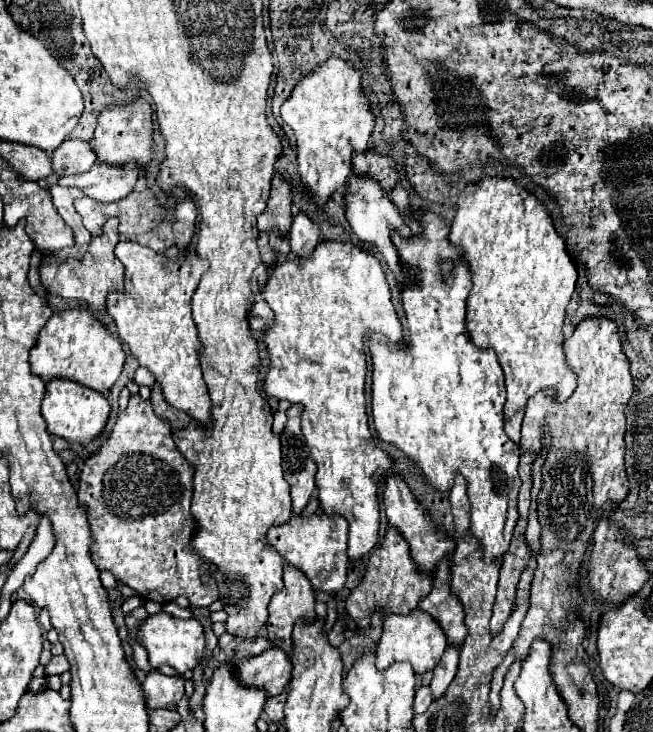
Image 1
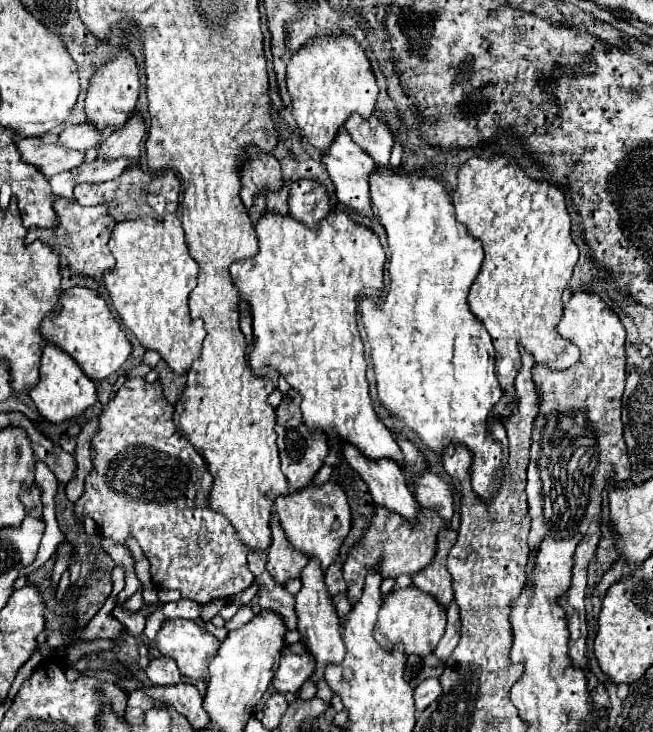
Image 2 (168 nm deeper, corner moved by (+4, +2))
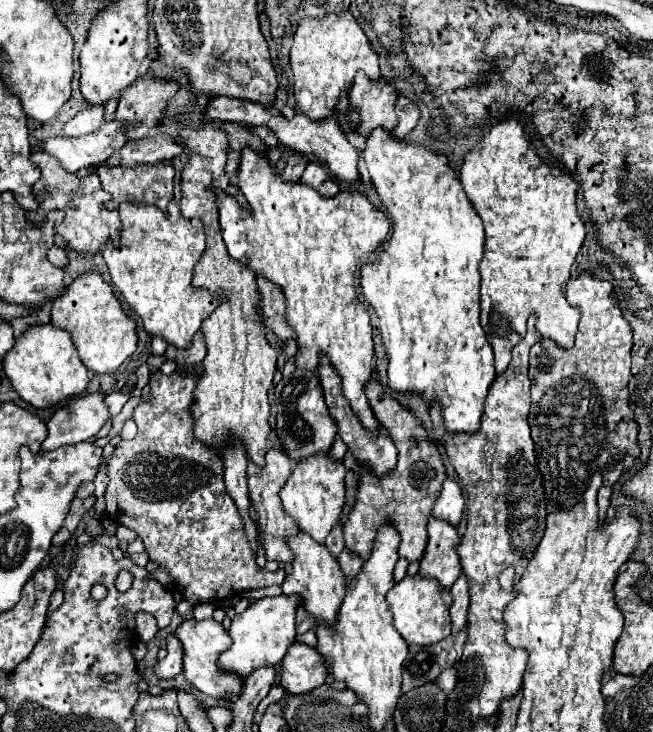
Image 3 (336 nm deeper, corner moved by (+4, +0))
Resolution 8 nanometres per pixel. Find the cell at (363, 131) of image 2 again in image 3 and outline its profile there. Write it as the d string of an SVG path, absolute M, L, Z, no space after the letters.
M358 72L350 88L350 104L354 104L360 114L358 132L368 136L378 126L392 132L398 122L394 114L396 98L398 90L382 76L378 80L370 80L364 72Z

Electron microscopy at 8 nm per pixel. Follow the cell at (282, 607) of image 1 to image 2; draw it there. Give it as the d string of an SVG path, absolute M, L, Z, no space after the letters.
M272 514L270 520L272 526L272 546L268 550L268 562L266 562L266 570L270 572L270 576L274 578L276 584L286 586L288 580L298 578L304 570L304 566L308 564L308 556L302 552L296 552L288 546L286 536L278 524L276 514Z

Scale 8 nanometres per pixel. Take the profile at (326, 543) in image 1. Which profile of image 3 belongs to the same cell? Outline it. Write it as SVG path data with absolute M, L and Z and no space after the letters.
M328 452L308 456L306 460L298 460L294 464L290 478L280 490L286 512L296 520L300 530L314 536L314 540L320 544L324 544L324 538L340 520L340 512L344 506L344 474L346 470L342 460L334 460Z

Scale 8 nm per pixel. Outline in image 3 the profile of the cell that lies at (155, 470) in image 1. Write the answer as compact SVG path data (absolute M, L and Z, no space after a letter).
M156 372L150 378L152 398L134 410L138 434L134 440L120 442L108 464L110 482L106 490L106 510L108 514L118 516L120 524L134 530L144 540L150 560L156 560L162 568L168 568L178 590L188 602L196 604L220 602L254 588L280 586L286 572L284 568L278 568L276 572L258 568L236 502L226 492L224 462L220 456L214 456L206 444L194 440L194 416L190 416L194 380L198 380L196 372L174 372L170 376Z

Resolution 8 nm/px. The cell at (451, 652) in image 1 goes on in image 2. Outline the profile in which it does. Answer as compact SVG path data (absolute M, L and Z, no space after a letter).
M450 602L450 606L446 608L448 612L448 624L446 624L446 632L442 636L442 640L438 642L438 648L434 650L434 656L438 658L438 662L446 662L446 658L452 654L452 650L456 648L458 640L460 640L460 616L458 616L458 606L456 602Z

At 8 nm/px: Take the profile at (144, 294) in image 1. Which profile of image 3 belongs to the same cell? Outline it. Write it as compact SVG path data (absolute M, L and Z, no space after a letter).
M134 202L120 204L120 218L120 244L106 244L102 252L114 286L118 286L124 300L142 318L148 334L162 336L168 344L186 348L202 320L214 310L210 294L204 288L192 286L192 270L206 248L202 222L184 216L172 218L152 204Z

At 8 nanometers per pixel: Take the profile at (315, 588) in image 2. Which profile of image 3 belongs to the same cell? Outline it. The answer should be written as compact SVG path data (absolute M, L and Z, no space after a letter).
M302 530L296 536L292 536L288 544L290 544L290 552L294 552L294 560L292 560L292 572L286 574L284 582L280 584L282 592L286 596L292 596L292 594L302 596L304 608L318 622L324 620L328 624L334 624L338 616L338 608L344 600L344 590L346 590L346 578L342 576L342 570L338 568L338 558L332 556L324 544L318 544L312 536L306 536L306 532Z

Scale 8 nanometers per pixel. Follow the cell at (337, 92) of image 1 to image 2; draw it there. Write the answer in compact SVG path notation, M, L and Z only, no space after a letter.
M332 36L312 40L294 54L288 64L288 94L292 98L292 116L300 136L314 148L324 152L332 146L340 126L350 114L368 118L374 112L378 86L364 50L352 36Z

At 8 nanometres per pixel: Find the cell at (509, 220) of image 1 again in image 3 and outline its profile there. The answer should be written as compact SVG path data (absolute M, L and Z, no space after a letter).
M518 118L498 122L464 156L464 162L460 166L460 182L486 228L484 258L480 262L480 322L494 350L498 374L508 368L510 352L522 340L530 314L538 316L538 332L564 348L574 346L574 334L580 320L578 308L570 306L562 292L564 282L570 278L570 268L576 260L576 254L580 252L580 246L586 238L584 222L576 210L578 184L572 176L568 176L566 170L544 164L544 160L536 154L530 138L524 134L524 126L526 124Z

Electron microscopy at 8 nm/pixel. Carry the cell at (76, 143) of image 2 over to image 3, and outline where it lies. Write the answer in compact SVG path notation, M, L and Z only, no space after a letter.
M88 104L70 122L66 122L64 134L66 136L84 136L84 134L98 130L102 124L104 124L104 108L94 108L94 104Z

